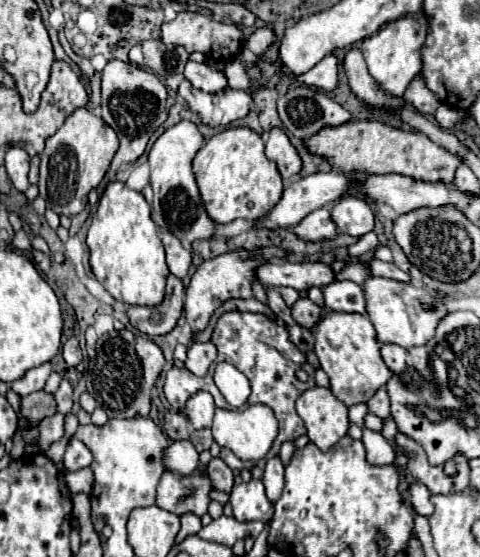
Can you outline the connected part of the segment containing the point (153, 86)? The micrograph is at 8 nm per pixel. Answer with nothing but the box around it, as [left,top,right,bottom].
[101,60,167,170]

